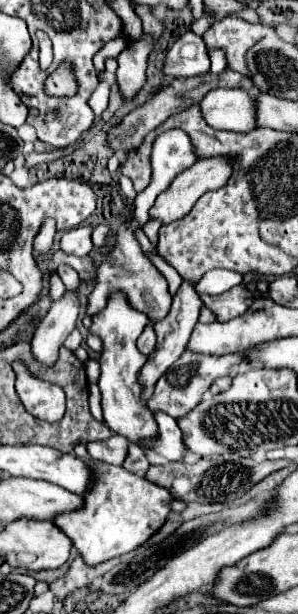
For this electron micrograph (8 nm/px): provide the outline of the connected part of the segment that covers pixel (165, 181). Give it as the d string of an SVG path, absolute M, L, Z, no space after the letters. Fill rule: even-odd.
M169 129L169 131L161 133L161 135L153 141L153 147L151 147L151 169L153 169L153 173L151 173L151 183L135 197L135 213L133 213L133 217L131 217L131 229L133 229L133 233L135 233L137 229L141 229L141 227L147 223L147 219L149 219L147 211L153 207L155 199L157 199L163 191L167 191L167 185L171 185L171 179L175 179L175 175L183 173L187 167L195 165L197 161L199 161L199 155L195 155L195 147L193 147L193 143L191 143L191 137L189 137L185 131L181 131L181 129Z

